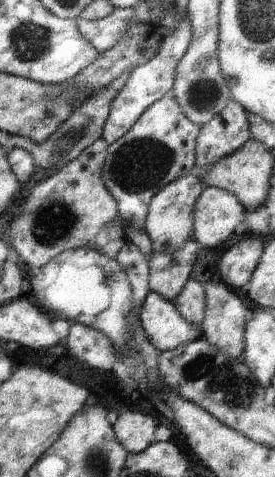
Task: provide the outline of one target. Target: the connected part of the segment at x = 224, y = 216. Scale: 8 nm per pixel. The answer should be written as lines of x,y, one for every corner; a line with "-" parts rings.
204,186
194,207
194,239
203,247
217,248
244,221
244,211
231,192

